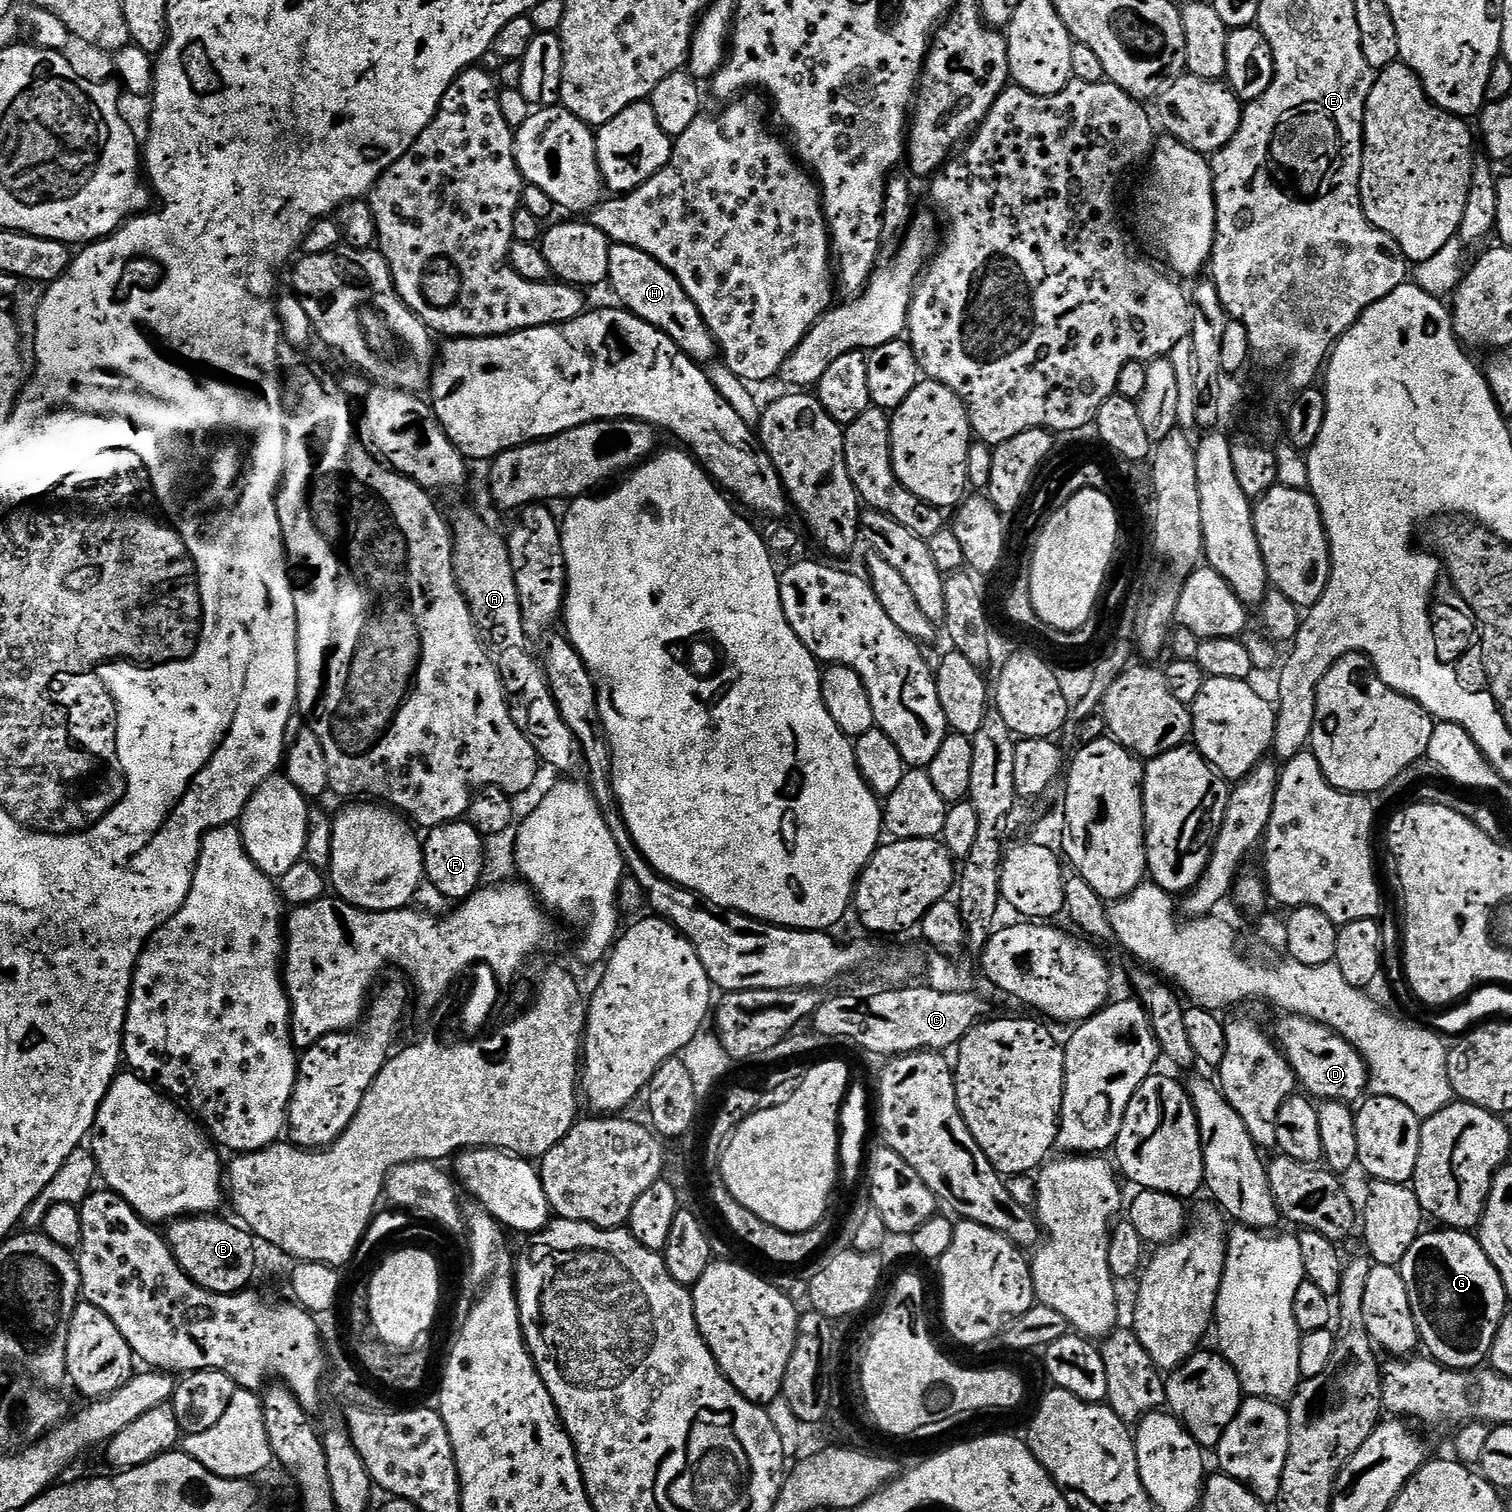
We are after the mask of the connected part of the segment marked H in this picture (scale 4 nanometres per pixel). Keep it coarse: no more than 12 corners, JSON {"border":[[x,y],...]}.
{"border":[[613,244],[608,280],[621,305],[688,357],[718,343],[682,282],[634,246]]}

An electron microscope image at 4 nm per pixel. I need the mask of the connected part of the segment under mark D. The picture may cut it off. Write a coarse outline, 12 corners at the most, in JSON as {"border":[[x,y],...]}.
{"border":[[1285,1015],[1274,1039],[1309,1097],[1359,1101],[1368,1066],[1324,1024]]}

